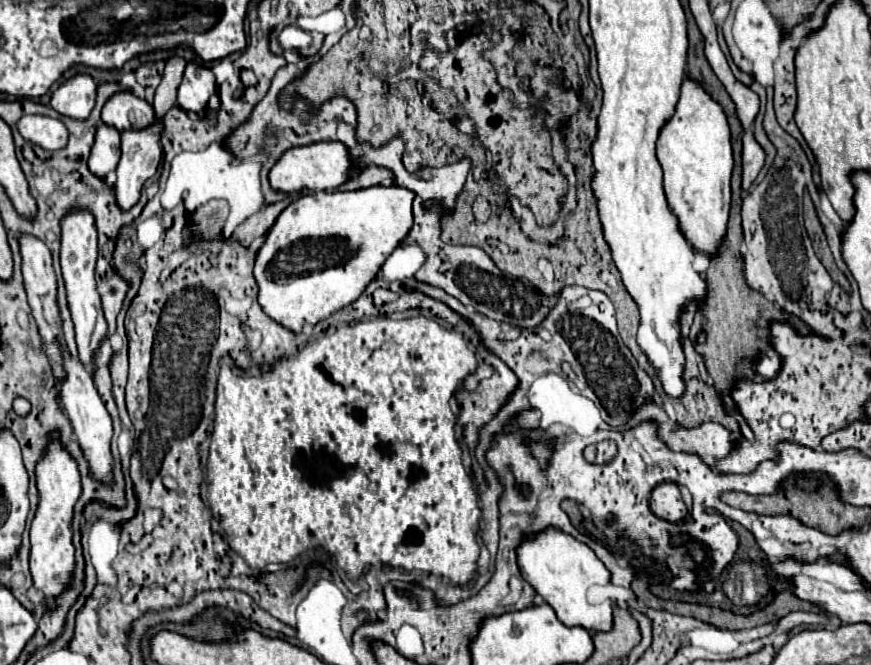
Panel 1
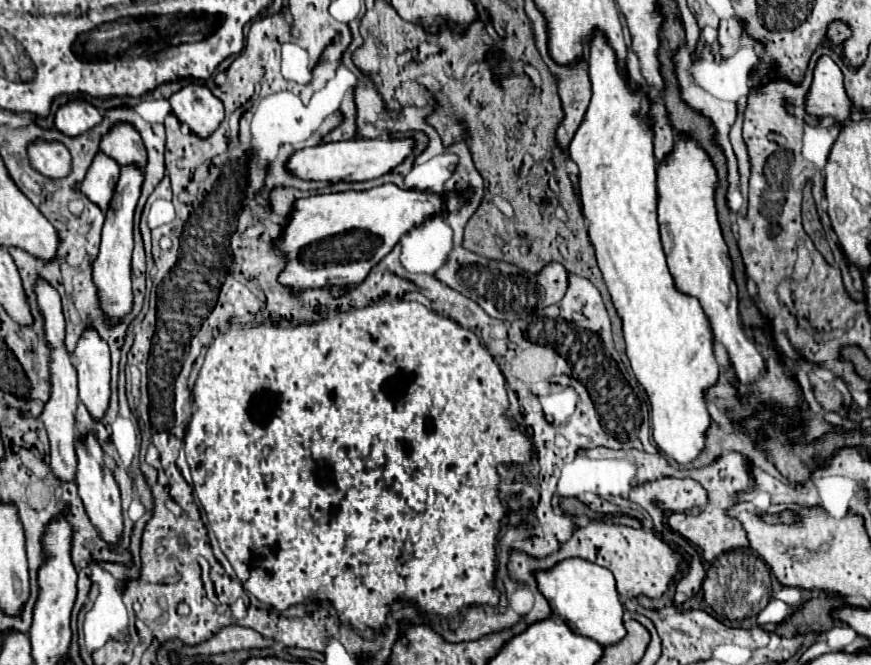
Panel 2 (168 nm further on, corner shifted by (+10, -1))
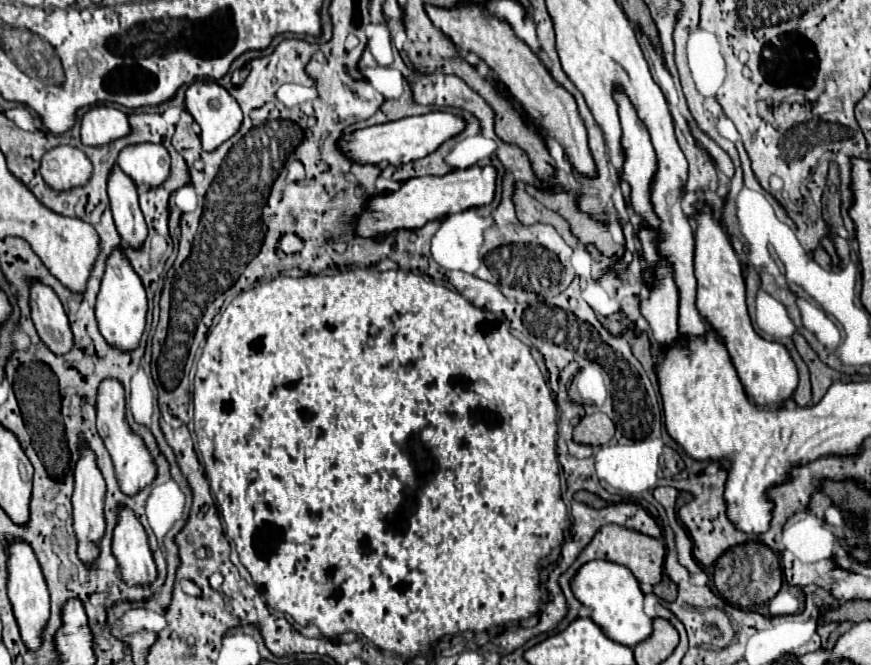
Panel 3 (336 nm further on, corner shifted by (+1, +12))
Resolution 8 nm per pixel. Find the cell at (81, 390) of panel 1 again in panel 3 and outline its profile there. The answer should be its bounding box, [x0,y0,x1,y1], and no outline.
[112,508,158,586]

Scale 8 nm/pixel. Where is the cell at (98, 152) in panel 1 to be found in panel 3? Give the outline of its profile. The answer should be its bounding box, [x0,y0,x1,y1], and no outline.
[108,166,148,248]

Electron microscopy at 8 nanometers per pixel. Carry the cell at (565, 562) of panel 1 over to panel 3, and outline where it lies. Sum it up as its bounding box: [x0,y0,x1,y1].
[572,560,652,648]

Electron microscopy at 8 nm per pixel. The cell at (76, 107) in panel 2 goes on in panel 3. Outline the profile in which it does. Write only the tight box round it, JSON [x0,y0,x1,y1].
[80,106,130,148]

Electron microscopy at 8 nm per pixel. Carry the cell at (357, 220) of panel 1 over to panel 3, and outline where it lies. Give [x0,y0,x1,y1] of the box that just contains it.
[358,166,496,238]

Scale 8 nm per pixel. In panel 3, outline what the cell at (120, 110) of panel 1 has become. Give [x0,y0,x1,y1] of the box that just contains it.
[118,144,170,190]

